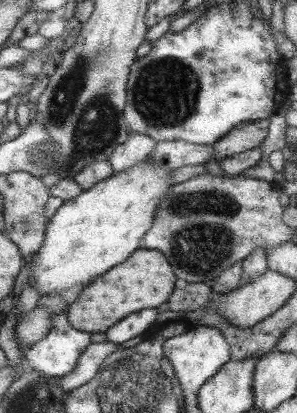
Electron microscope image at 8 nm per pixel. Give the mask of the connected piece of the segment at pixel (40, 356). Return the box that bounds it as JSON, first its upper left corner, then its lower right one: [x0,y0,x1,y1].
[20,313,90,376]

